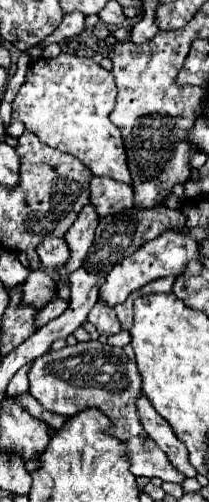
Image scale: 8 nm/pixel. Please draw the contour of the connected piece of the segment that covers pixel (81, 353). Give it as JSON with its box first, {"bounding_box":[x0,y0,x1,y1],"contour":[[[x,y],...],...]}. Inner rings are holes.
{"bounding_box":[27,339,145,441],"contour":[[[99,339],[77,343],[73,347],[63,347],[59,351],[47,351],[45,355],[33,359],[27,377],[29,393],[51,413],[69,417],[77,411],[99,407],[113,421],[109,433],[117,439],[127,441],[131,437],[145,435],[145,429],[135,409],[135,399],[141,395],[141,375],[135,361],[129,361],[121,347],[119,357],[115,353],[115,347],[111,347],[109,353],[109,345]]]}

